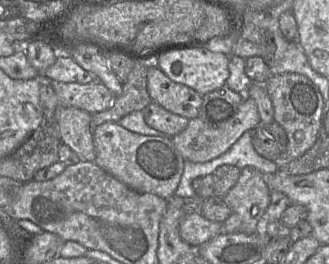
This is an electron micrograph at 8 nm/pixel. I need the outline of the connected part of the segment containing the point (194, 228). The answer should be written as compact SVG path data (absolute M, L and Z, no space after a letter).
M198 212L185 214L179 226L180 237L193 248L223 232L223 223L210 221Z

